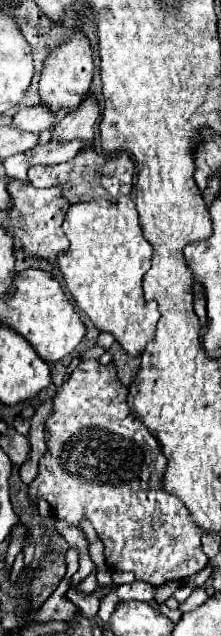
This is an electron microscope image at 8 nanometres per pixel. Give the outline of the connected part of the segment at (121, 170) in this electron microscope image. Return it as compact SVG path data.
M86 148L86 150L80 150L74 160L62 162L60 166L32 166L28 170L28 182L32 186L38 186L38 188L50 188L50 186L58 186L58 184L68 184L70 182L72 190L76 192L80 202L90 202L90 200L102 198L104 188L100 186L100 180L104 176L118 178L120 180L120 194L130 194L132 178L134 178L134 162L130 160L128 154L118 154L118 156L108 158L108 156L96 154L94 148Z

